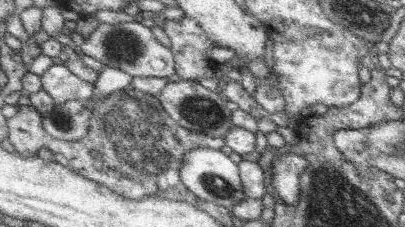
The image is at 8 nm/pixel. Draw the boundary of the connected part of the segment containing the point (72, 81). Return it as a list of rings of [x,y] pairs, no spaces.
[[[56,62],[44,74],[42,74],[42,89],[48,95],[62,104],[63,101],[75,101],[85,103],[93,95],[94,83],[82,80],[72,74],[64,63]]]

